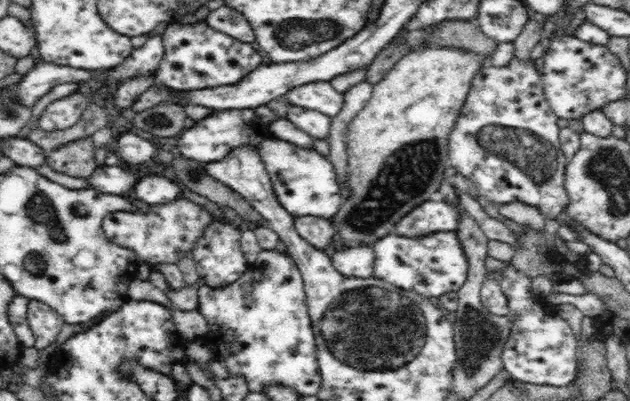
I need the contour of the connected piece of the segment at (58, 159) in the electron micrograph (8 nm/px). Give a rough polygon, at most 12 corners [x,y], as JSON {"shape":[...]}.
{"shape":[[92,138],[47,151],[54,171],[87,178],[98,167]]}

